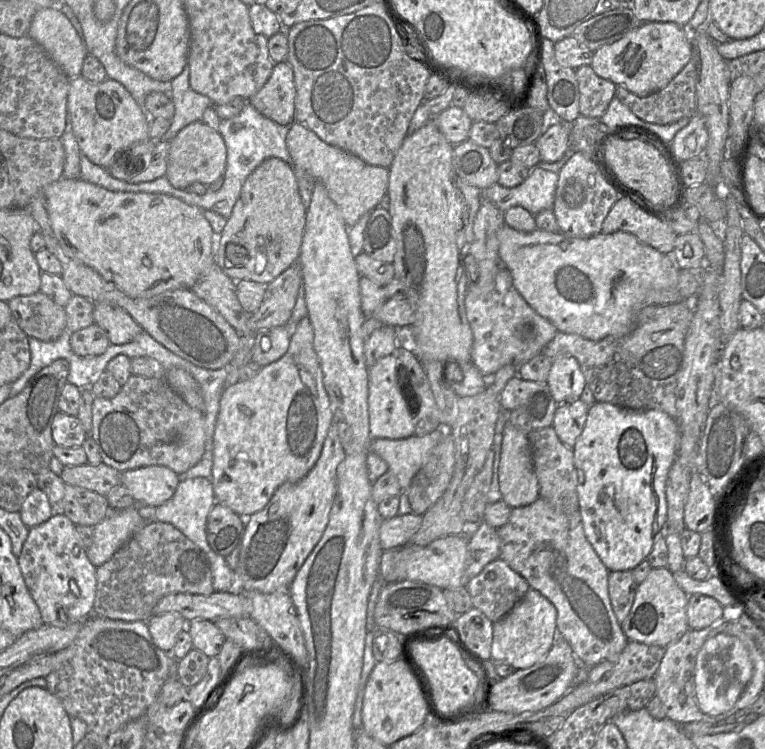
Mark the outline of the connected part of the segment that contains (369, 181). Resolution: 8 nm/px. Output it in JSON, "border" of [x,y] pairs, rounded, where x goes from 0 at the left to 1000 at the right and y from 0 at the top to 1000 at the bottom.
{"border":[[[384,163],[374,182],[374,196],[383,227],[395,226],[421,244],[441,275],[452,302],[460,303],[472,288],[492,278],[507,255],[506,224],[485,222],[467,208],[422,190],[410,176]]]}

